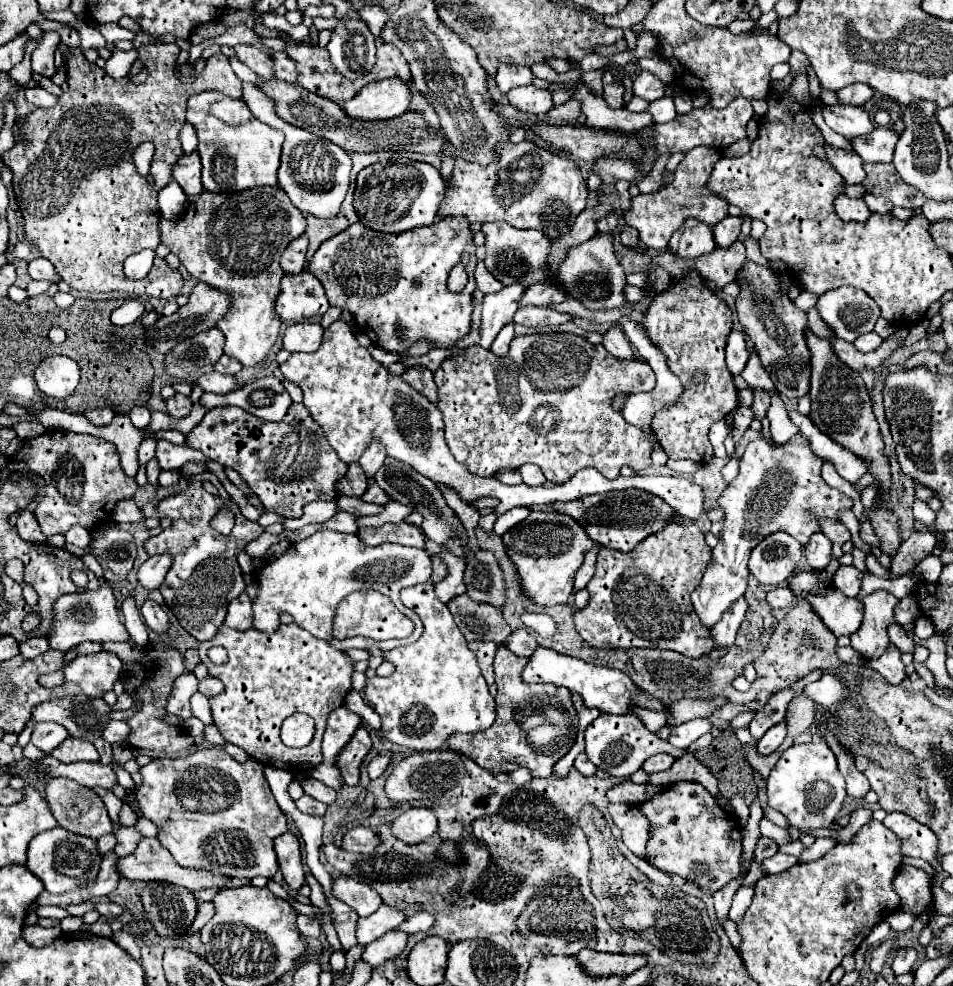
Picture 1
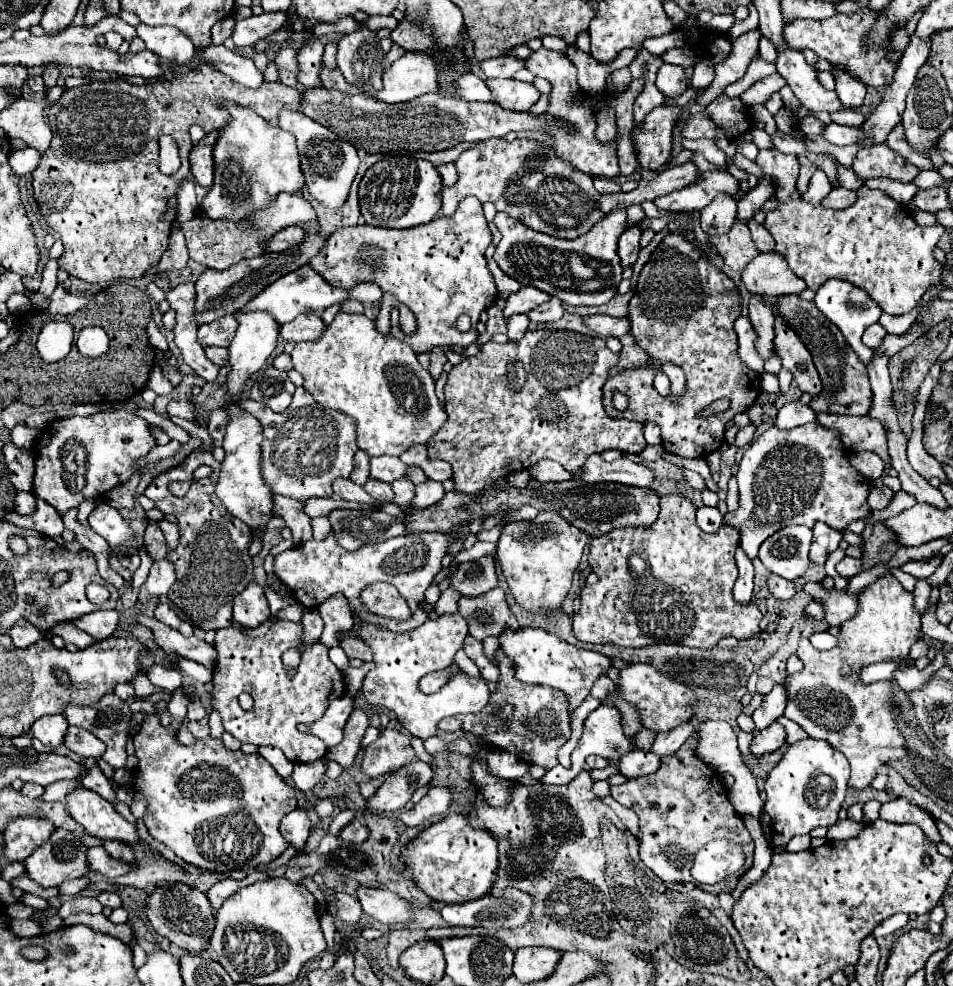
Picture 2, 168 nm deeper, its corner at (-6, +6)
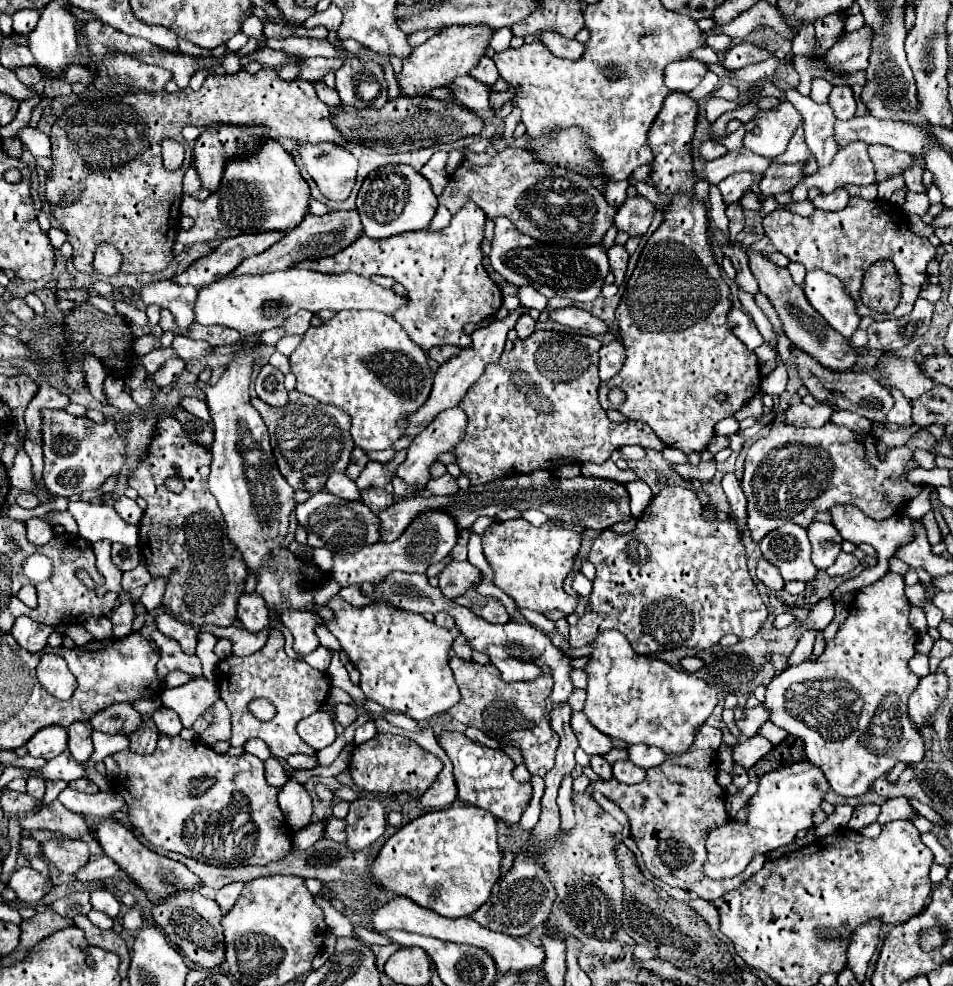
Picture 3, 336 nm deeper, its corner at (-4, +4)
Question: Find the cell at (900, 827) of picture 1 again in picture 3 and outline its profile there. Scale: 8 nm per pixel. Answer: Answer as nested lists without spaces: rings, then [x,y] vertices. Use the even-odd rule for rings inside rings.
[[[890,798],[882,804],[882,812],[878,816],[880,824],[888,824],[892,820],[908,820],[910,814],[914,814],[908,798]]]

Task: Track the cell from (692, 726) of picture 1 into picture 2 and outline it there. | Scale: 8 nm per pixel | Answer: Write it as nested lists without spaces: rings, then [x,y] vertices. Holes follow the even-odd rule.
[[[686,724],[686,726],[676,726],[674,730],[668,730],[668,732],[662,732],[656,736],[654,744],[652,744],[652,750],[658,754],[658,756],[670,756],[674,754],[690,734],[694,734],[694,724]]]

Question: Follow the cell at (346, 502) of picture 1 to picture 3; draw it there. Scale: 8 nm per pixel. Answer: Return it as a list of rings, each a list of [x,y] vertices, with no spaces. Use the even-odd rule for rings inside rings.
[[[334,472],[326,480],[326,490],[344,498],[344,500],[360,500],[360,490],[354,480],[350,480],[344,472]]]

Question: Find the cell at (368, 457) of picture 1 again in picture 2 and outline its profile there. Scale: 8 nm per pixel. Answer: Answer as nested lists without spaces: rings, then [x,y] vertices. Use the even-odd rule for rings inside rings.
[[[378,456],[370,458],[370,476],[382,482],[392,484],[394,480],[402,478],[404,472],[411,465],[404,464],[400,458],[390,458],[390,456]]]

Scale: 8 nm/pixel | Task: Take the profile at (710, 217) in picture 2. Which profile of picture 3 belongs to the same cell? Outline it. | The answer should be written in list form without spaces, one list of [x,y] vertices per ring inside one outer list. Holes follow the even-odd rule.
[[[740,172],[740,174],[732,174],[726,180],[722,180],[718,184],[718,188],[720,188],[722,196],[724,196],[724,202],[732,204],[732,202],[740,200],[742,194],[744,194],[744,190],[748,190],[752,184],[760,184],[760,180],[762,180],[762,174]]]

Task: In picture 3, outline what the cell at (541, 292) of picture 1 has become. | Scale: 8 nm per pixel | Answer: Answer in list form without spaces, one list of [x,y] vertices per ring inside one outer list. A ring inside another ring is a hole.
[[[514,310],[510,312],[510,316],[506,320],[492,320],[488,322],[488,326],[484,328],[478,328],[472,332],[472,342],[474,346],[470,350],[460,350],[452,360],[448,360],[446,364],[442,364],[434,376],[434,388],[432,388],[432,394],[430,398],[424,402],[424,406],[420,406],[412,416],[406,416],[406,430],[404,434],[400,436],[400,440],[396,440],[396,444],[392,446],[394,450],[404,450],[406,446],[410,446],[410,442],[414,440],[414,436],[424,430],[442,410],[446,408],[452,408],[452,406],[458,406],[460,400],[464,398],[464,394],[468,392],[468,388],[478,380],[478,376],[484,372],[486,364],[490,362],[496,362],[500,358],[500,354],[504,352],[504,342],[506,342],[506,334],[514,328],[516,320],[522,316],[522,310]]]

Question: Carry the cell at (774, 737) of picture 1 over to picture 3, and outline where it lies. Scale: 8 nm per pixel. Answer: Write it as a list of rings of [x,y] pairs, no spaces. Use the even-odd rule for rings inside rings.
[[[756,734],[752,738],[742,740],[740,744],[734,746],[732,758],[736,764],[740,764],[744,770],[748,770],[750,766],[754,766],[762,756],[766,756],[772,750],[772,742],[766,740],[764,736]]]

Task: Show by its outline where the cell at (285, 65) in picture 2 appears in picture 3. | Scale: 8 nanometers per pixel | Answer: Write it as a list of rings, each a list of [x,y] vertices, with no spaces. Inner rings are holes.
[[[308,58],[300,62],[300,80],[308,80],[308,82],[318,82],[322,80],[328,72],[336,72],[342,66],[340,58]]]

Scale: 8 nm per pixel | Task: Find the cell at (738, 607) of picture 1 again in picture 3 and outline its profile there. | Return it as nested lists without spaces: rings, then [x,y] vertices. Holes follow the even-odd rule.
[[[730,472],[730,474],[726,474],[726,476],[722,478],[722,488],[724,488],[726,496],[728,496],[730,506],[732,506],[732,518],[738,522],[740,532],[742,532],[742,528],[744,528],[744,524],[746,524],[746,496],[744,496],[744,492],[742,492],[742,488],[740,488],[740,482],[738,482],[736,476]]]

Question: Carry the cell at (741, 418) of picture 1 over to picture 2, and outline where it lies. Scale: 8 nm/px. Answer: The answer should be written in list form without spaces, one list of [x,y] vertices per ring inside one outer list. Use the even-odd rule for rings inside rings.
[[[750,422],[748,426],[744,426],[744,428],[740,428],[738,430],[738,436],[736,436],[736,446],[738,448],[742,448],[742,446],[746,446],[746,444],[750,444],[752,442],[752,438],[754,438],[754,432],[756,432],[756,424],[754,422]]]

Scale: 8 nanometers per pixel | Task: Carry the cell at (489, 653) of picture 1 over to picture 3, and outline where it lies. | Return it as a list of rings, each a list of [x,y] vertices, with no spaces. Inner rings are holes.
[[[458,636],[454,642],[452,642],[452,650],[456,652],[456,656],[464,658],[464,660],[470,660],[472,658],[472,648],[468,646],[468,642],[464,640],[464,636]]]

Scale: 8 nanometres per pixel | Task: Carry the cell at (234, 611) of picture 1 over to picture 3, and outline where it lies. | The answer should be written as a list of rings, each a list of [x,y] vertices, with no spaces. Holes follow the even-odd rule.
[[[252,592],[252,594],[242,594],[240,602],[238,602],[238,620],[244,622],[244,628],[248,632],[260,632],[260,630],[279,629],[284,632],[287,640],[286,654],[292,659],[297,659],[298,655],[293,650],[293,636],[290,631],[282,624],[281,621],[272,622],[270,620],[270,612],[264,604],[264,600],[260,598],[260,594]]]

